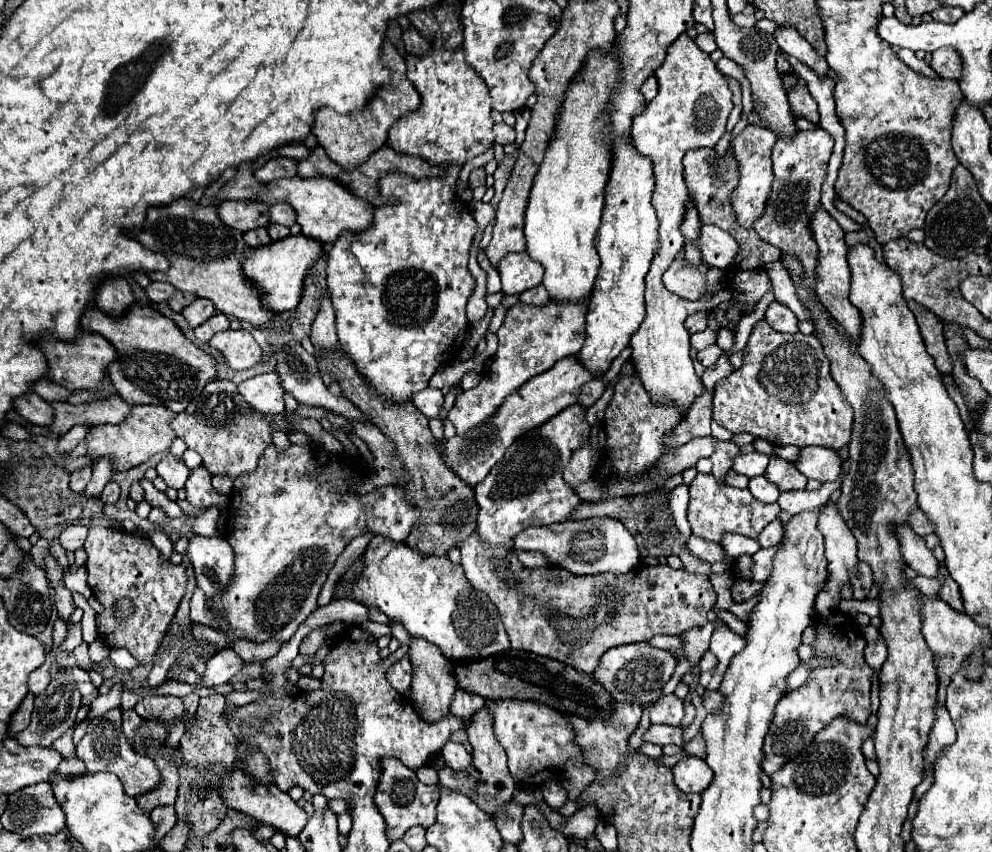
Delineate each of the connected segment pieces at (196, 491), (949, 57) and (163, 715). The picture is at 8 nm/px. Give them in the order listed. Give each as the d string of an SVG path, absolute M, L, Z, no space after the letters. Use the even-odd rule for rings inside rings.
M197 467L191 471L185 483L185 491L187 491L187 501L199 509L205 509L211 505L221 507L227 503L227 497L215 493L211 485L211 473L205 467Z
M937 49L933 53L931 69L943 79L959 79L961 73L959 55L955 55L955 49Z
M157 695L141 697L135 705L135 711L143 719L167 719L169 727L173 727L179 715L185 715L181 697L157 697Z

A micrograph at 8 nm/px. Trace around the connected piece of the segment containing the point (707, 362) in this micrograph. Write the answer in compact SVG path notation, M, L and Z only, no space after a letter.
M713 345L713 347L707 347L707 349L699 351L699 353L697 353L697 359L701 361L703 367L711 367L711 365L715 365L715 361L717 361L717 357L719 357L721 353L723 353L723 351L721 351L717 345Z

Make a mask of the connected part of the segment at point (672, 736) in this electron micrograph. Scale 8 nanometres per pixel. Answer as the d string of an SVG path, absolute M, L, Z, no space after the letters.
M651 725L647 731L645 731L645 741L649 743L655 743L655 745L679 745L683 747L683 741L681 741L681 727L669 727L669 725Z

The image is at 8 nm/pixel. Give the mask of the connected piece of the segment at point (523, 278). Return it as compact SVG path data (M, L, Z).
M525 251L505 255L497 271L501 275L505 295L519 295L527 289L533 289L543 279L543 267L533 261Z

